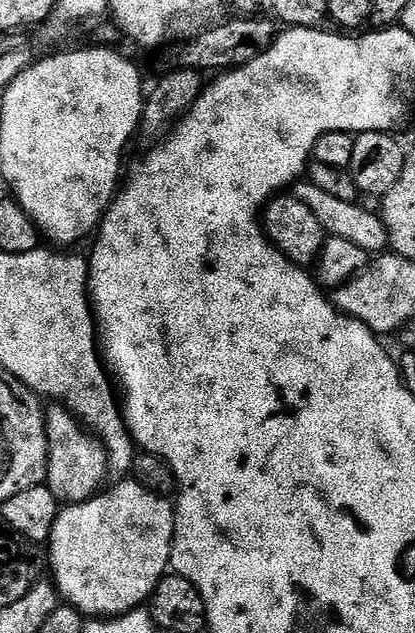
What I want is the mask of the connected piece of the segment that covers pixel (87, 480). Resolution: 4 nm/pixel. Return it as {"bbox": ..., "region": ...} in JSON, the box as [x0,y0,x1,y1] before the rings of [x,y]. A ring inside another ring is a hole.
{"bbox":[45,407,109,505],"region":[[[48,407],[45,415],[47,417],[47,441],[49,442],[45,481],[47,487],[64,505],[80,504],[91,499],[104,487],[103,479],[109,476],[106,448],[99,441],[98,436],[84,427],[80,420],[66,408]]]}

